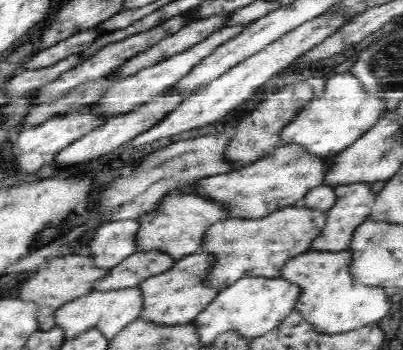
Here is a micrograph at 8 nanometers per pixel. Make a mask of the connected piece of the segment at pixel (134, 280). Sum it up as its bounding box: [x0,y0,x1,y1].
[92,250,175,291]

